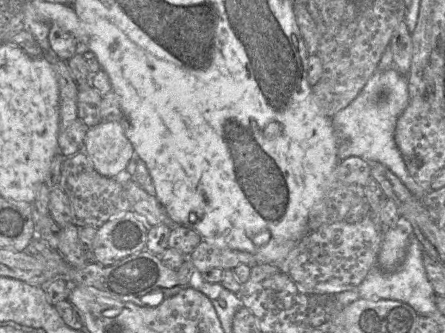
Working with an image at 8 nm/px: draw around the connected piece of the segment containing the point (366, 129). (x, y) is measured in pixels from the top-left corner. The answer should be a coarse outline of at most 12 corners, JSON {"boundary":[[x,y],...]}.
{"boundary":[[377,70],[331,118],[339,161],[385,165],[416,198],[394,139],[407,79]]}

